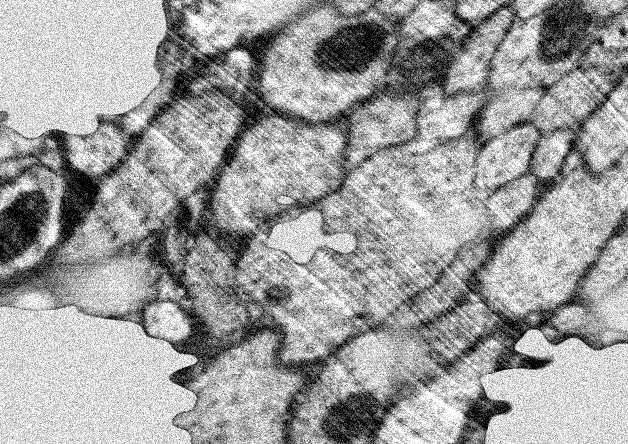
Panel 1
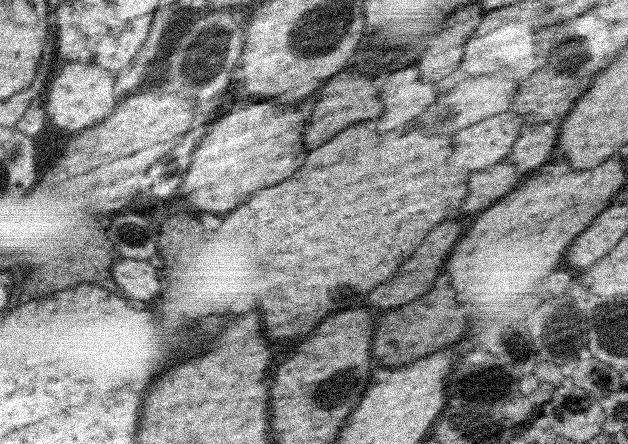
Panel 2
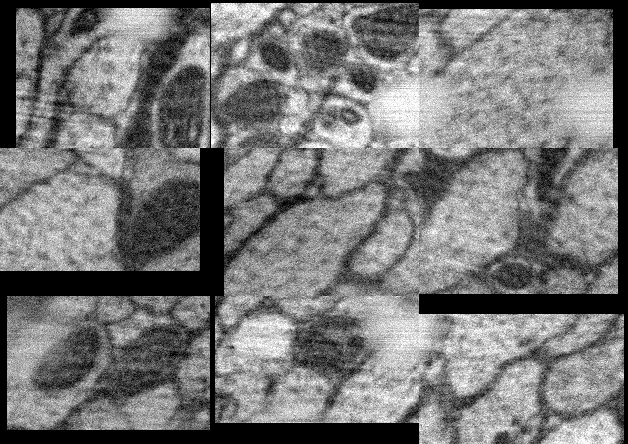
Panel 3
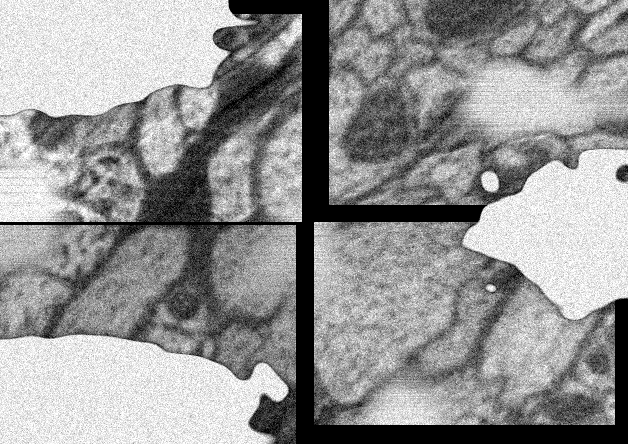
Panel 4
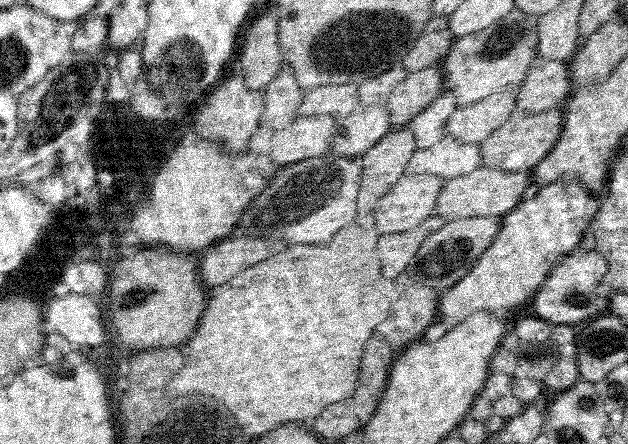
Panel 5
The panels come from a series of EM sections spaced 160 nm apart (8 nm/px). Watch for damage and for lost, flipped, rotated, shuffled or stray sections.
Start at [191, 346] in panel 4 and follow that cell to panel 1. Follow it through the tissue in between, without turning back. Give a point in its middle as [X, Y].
[164, 321]

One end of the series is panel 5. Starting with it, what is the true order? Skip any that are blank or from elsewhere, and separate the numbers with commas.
5, 4, 3, 2, 1

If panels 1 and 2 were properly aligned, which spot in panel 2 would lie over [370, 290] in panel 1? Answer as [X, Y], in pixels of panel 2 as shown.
[354, 259]

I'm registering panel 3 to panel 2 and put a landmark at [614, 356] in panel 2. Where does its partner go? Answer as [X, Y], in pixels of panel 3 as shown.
[381, 68]

